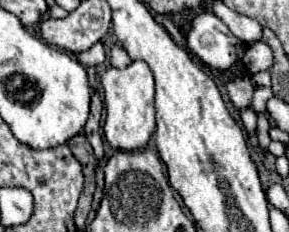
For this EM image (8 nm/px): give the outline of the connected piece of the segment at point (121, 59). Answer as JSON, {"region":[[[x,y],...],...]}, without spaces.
{"region":[[[117,44],[117,46],[111,48],[111,58],[109,58],[109,62],[111,62],[111,66],[115,66],[115,68],[125,68],[125,66],[129,66],[131,58],[129,58],[127,52]]]}

